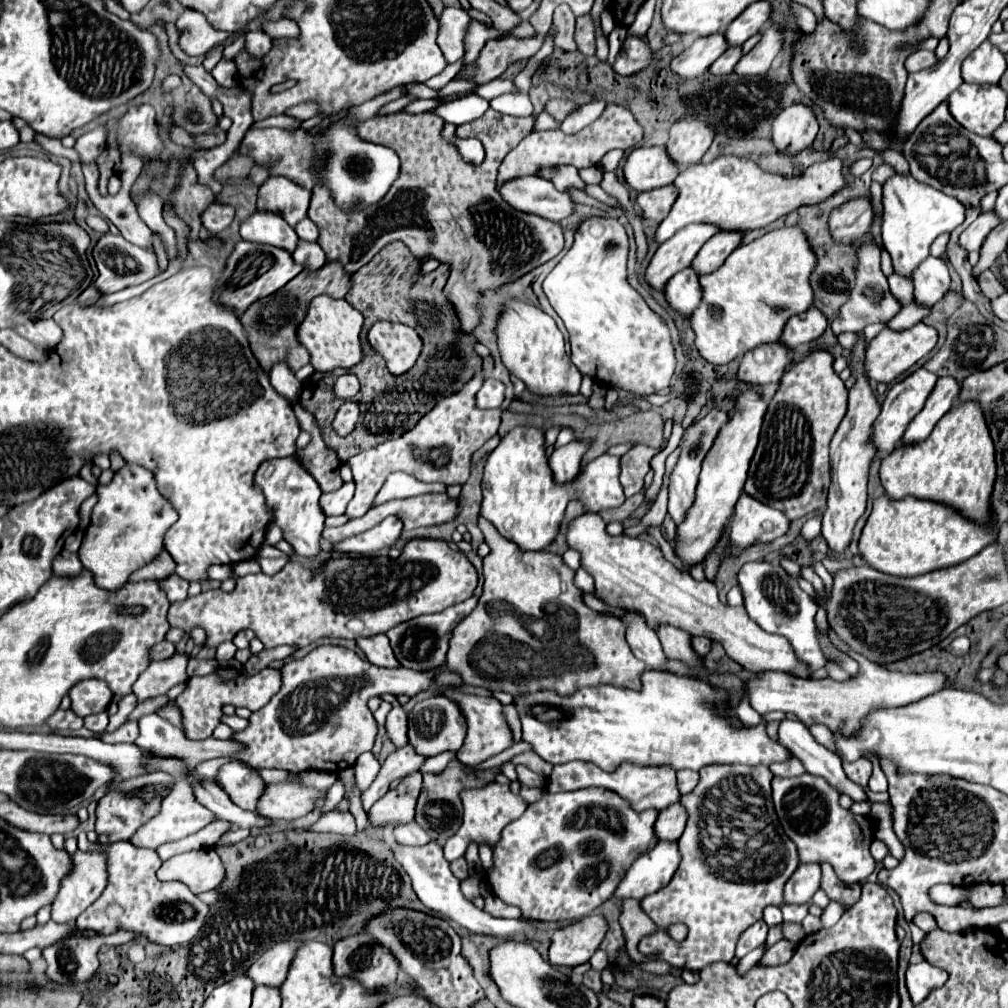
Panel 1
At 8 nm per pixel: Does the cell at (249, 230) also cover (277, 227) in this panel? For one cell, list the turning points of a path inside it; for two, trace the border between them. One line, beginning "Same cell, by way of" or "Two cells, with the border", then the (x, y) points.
Same cell, by way of (249, 235)

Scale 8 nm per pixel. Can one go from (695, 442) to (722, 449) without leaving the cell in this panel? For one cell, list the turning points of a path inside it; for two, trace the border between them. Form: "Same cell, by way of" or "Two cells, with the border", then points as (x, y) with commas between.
Two cells, with the border (704, 459), (712, 448), (719, 430), (728, 422), (730, 415)

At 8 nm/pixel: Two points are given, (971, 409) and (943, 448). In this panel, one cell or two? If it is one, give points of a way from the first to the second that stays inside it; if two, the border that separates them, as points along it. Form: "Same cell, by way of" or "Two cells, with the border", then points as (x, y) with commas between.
Same cell, by way of (944, 448)

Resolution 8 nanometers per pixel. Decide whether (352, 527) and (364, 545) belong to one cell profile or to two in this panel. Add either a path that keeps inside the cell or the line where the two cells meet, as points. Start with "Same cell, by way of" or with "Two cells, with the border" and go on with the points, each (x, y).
Two cells, with the border (335, 544), (375, 527), (391, 515), (398, 517), (404, 523), (405, 532)

